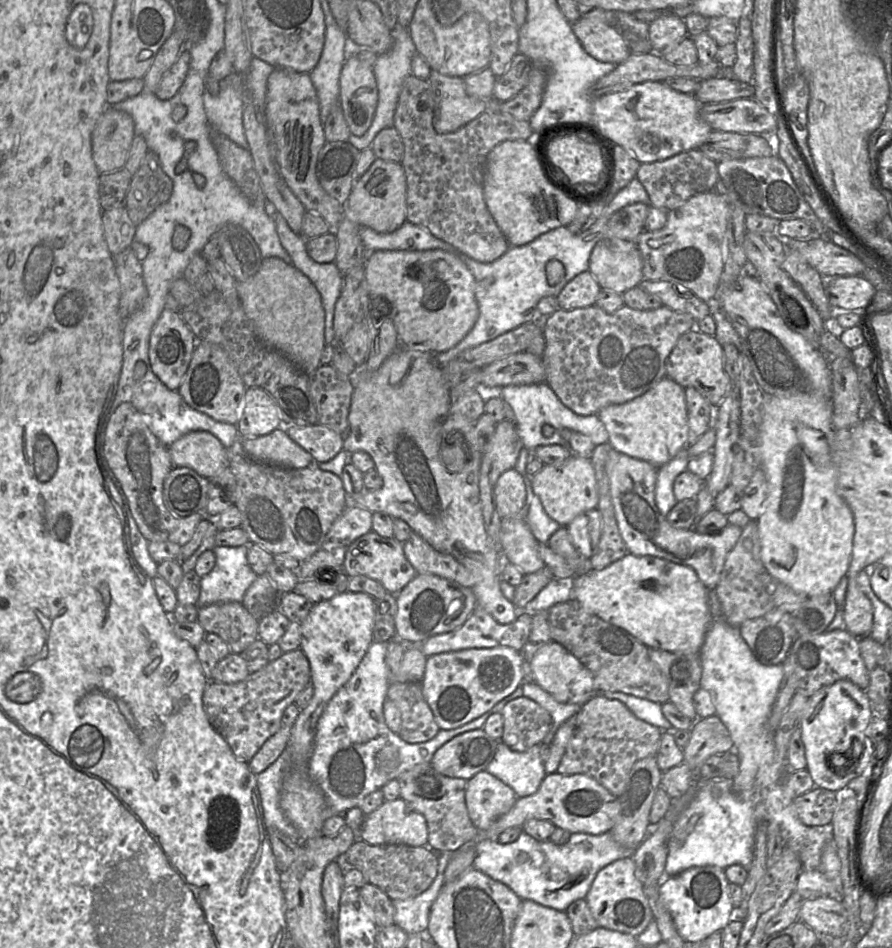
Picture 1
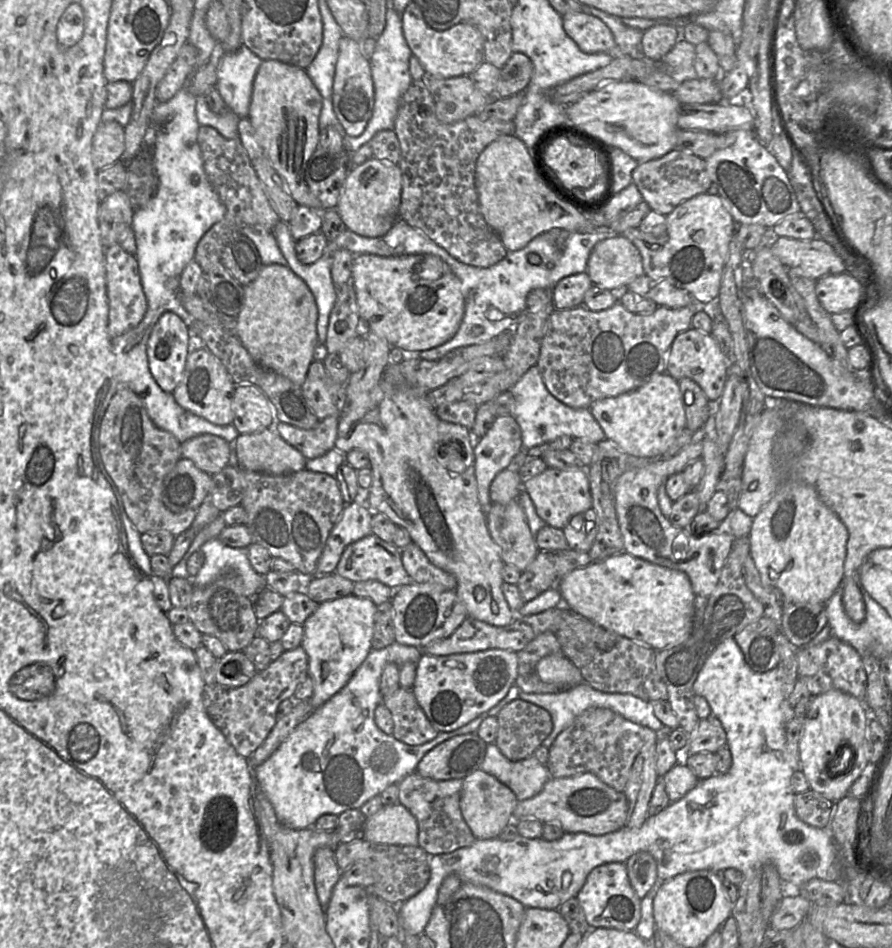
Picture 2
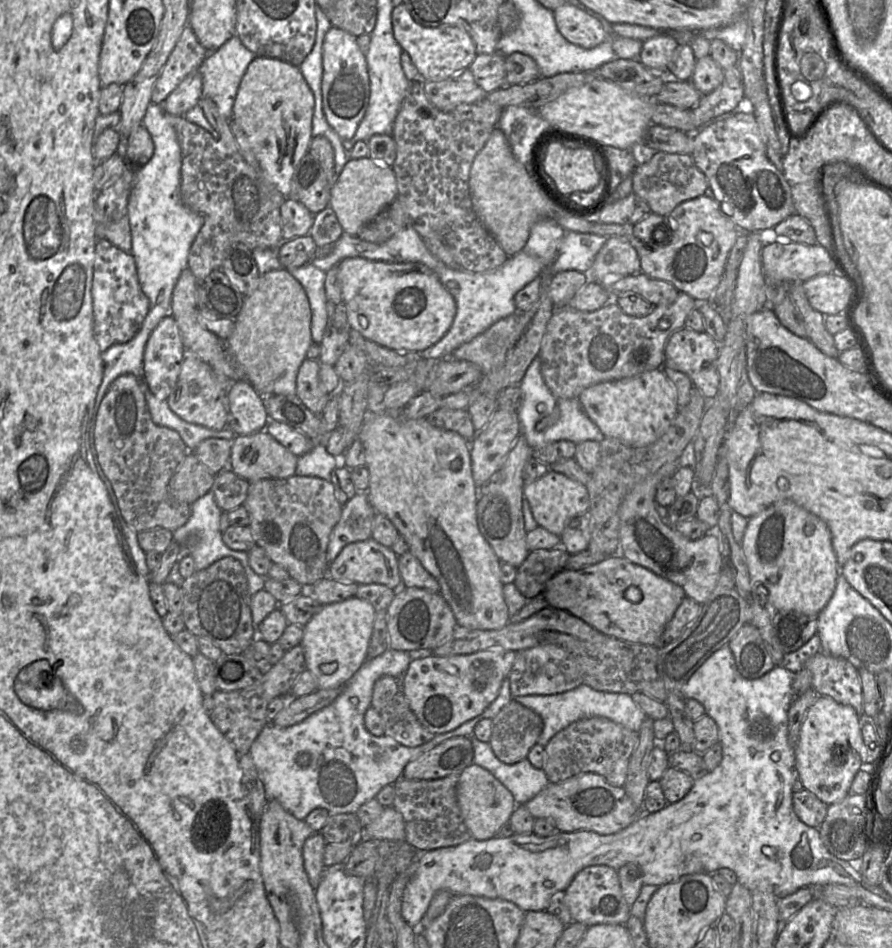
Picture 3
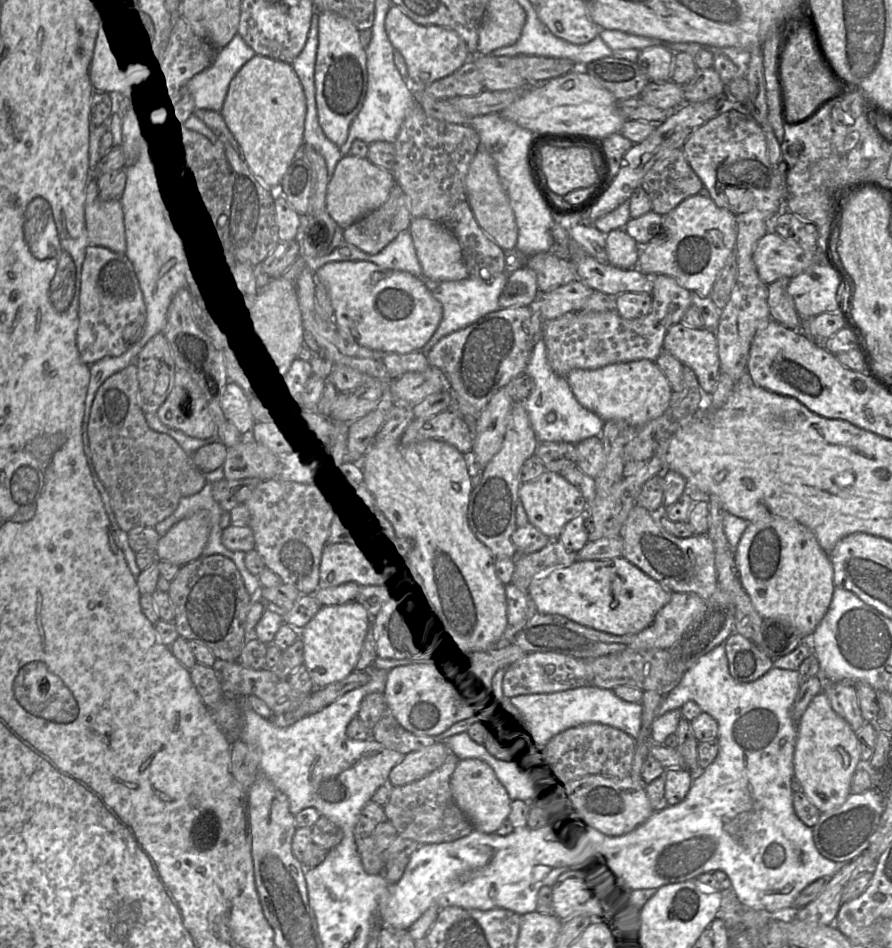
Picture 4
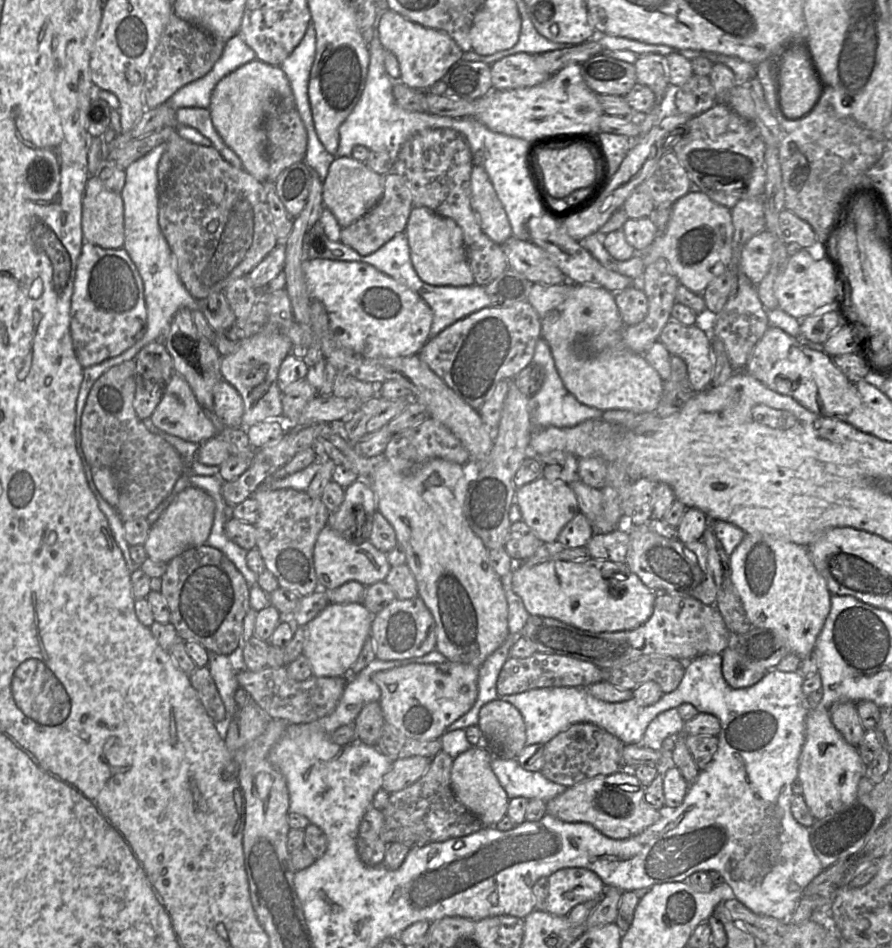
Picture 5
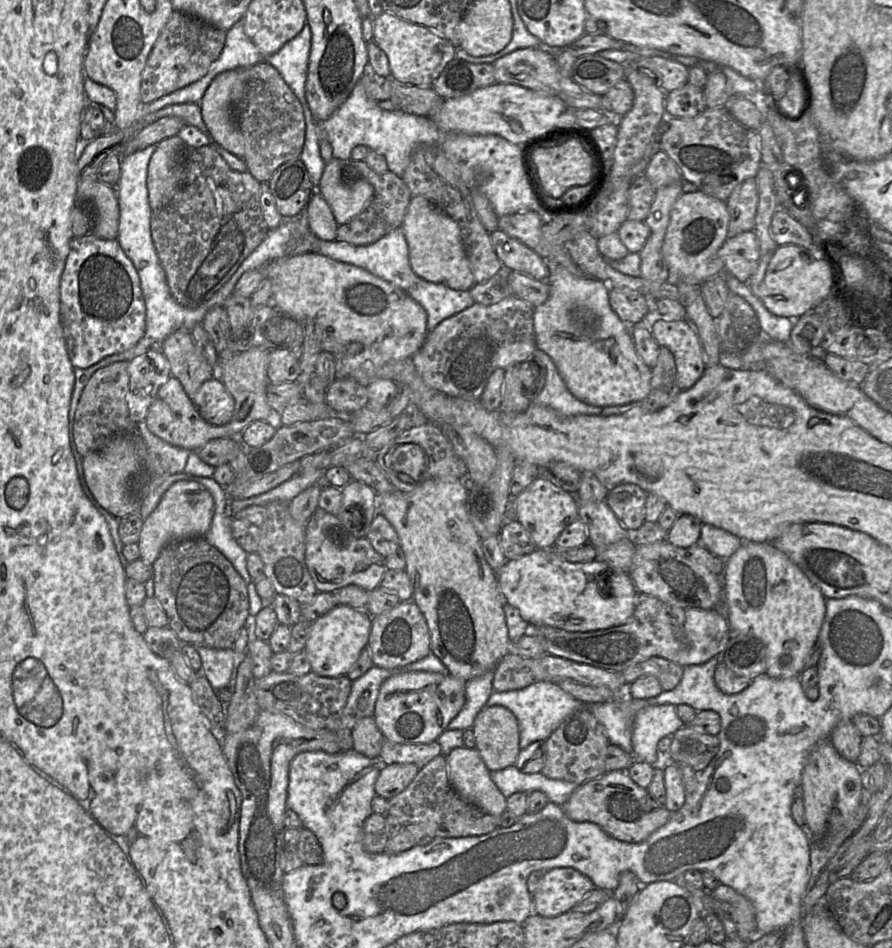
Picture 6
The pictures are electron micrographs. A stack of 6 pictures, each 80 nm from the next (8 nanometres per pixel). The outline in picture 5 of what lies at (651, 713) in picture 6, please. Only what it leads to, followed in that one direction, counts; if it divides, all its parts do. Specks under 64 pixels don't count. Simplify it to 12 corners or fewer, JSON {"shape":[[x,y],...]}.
{"shape":[[677,708],[649,723],[641,744],[661,751],[664,739],[684,733]]}

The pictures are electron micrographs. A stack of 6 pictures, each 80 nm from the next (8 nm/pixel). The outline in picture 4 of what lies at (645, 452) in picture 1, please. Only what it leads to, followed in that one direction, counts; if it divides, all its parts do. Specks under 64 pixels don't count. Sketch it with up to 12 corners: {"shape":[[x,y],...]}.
{"shape":[[650,360],[566,376],[603,421],[641,426],[661,417],[673,390]]}

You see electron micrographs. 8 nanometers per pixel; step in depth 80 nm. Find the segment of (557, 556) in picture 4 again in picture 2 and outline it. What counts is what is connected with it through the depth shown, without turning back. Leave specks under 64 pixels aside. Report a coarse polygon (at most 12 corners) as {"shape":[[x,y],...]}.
{"shape":[[539,550],[516,585],[524,602],[557,584],[555,552]]}

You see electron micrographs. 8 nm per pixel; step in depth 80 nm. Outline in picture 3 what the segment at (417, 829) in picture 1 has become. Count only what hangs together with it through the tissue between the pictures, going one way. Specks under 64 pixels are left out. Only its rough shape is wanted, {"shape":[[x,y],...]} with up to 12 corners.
{"shape":[[389,806],[367,825],[364,840],[405,840],[405,821]]}

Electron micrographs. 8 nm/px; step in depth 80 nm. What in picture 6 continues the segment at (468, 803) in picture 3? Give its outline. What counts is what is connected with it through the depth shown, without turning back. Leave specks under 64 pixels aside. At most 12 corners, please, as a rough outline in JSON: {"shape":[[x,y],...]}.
{"shape":[[454,748],[447,756],[455,791],[500,818],[506,797],[478,750]]}

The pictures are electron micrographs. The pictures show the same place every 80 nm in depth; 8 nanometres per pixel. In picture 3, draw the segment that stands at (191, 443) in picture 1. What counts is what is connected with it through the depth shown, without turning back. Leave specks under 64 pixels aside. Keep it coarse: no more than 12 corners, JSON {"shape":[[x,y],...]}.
{"shape":[[207,438],[192,451],[217,475],[229,462],[232,442]]}

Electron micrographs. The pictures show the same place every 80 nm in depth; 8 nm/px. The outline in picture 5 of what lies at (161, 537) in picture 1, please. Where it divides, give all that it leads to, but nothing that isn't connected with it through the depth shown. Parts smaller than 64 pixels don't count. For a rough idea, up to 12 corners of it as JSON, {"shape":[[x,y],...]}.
{"shape":[[135,359],[93,384],[80,421],[123,523],[147,518],[188,471],[133,400]]}

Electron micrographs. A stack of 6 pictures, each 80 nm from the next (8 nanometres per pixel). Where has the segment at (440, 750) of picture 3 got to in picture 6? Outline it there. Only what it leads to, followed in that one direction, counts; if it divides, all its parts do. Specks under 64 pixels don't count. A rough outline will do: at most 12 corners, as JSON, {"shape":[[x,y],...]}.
{"shape":[[413,763],[382,765],[375,793],[389,800],[419,770]]}

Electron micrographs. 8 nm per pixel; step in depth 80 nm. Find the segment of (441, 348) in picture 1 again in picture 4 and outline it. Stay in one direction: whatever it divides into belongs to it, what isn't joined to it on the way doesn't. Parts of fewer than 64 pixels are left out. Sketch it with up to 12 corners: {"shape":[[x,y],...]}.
{"shape":[[367,261],[314,272],[345,338],[422,351],[441,304],[409,273]]}

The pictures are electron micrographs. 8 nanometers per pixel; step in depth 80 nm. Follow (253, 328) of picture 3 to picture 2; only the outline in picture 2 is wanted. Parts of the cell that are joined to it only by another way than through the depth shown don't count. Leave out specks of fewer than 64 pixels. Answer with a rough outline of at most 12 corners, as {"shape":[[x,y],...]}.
{"shape":[[288,267],[244,286],[236,334],[252,359],[298,386],[318,310]]}

